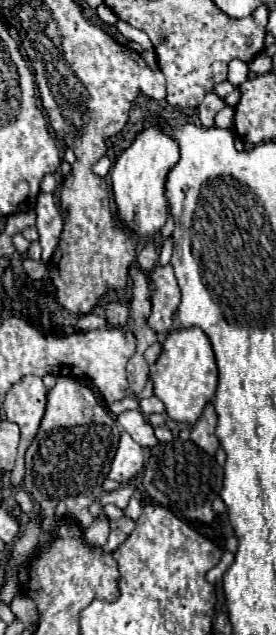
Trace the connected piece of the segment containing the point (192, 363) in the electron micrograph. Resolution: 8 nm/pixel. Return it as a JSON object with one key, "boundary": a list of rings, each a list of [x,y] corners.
{"boundary":[[[200,327],[176,329],[162,339],[162,353],[150,365],[150,379],[154,383],[154,395],[164,403],[166,413],[174,421],[194,423],[204,405],[214,397],[218,383],[218,369],[212,353],[212,345]]]}

